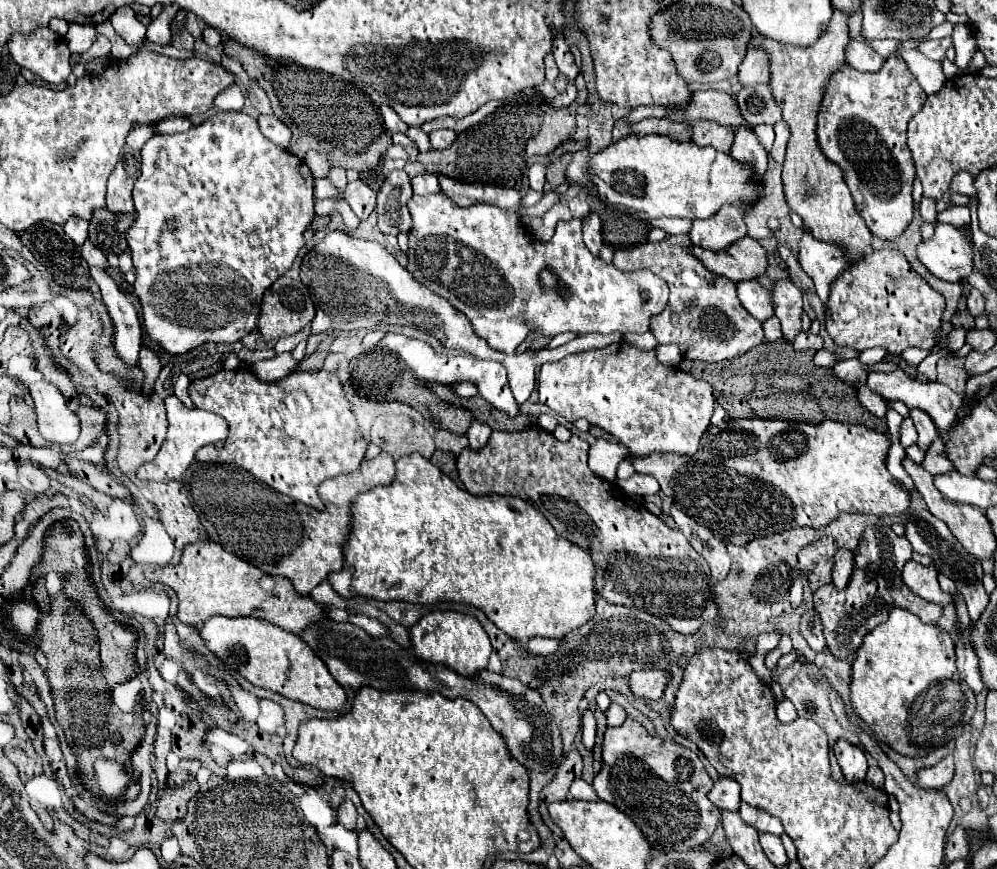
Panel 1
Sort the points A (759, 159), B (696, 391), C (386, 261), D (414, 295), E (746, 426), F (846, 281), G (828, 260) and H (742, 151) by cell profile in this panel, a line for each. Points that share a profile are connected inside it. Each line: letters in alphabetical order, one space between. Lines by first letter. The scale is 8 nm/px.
A H
B
C D
E
F
G

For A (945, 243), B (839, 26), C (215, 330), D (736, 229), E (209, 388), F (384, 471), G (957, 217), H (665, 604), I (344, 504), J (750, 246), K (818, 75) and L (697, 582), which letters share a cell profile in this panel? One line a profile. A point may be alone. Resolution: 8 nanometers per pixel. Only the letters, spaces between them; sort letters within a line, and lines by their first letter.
A
B K
C
D
E
F I
G
H L
J

